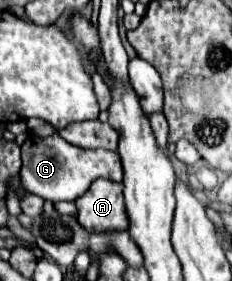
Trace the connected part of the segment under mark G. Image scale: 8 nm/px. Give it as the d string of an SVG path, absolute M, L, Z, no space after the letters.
M31 133L21 145L21 153L23 153L23 167L21 167L23 187L29 193L35 193L51 203L75 201L87 191L91 181L99 177L105 177L111 181L123 179L123 167L121 167L119 153L107 151L107 149L81 149L81 147L69 145L59 135L41 139Z

